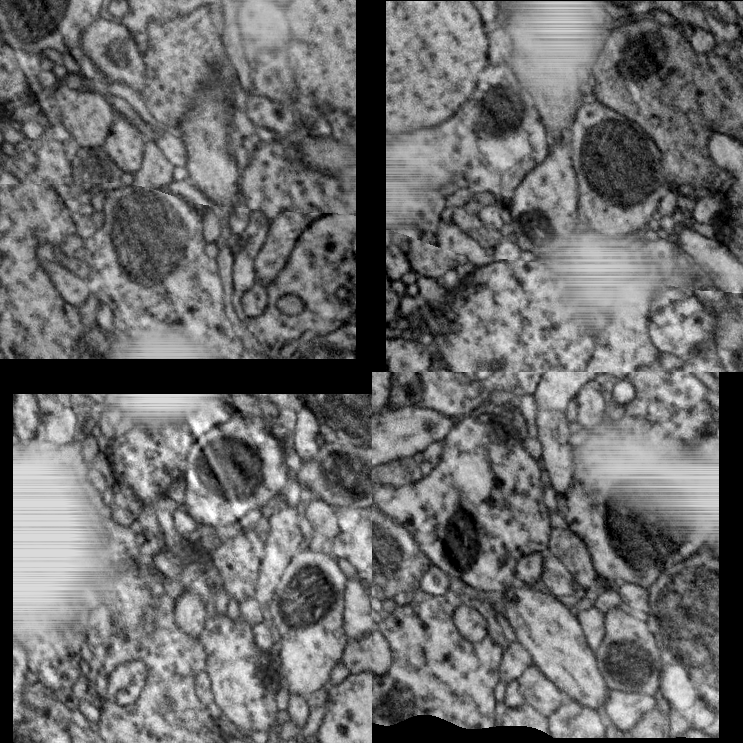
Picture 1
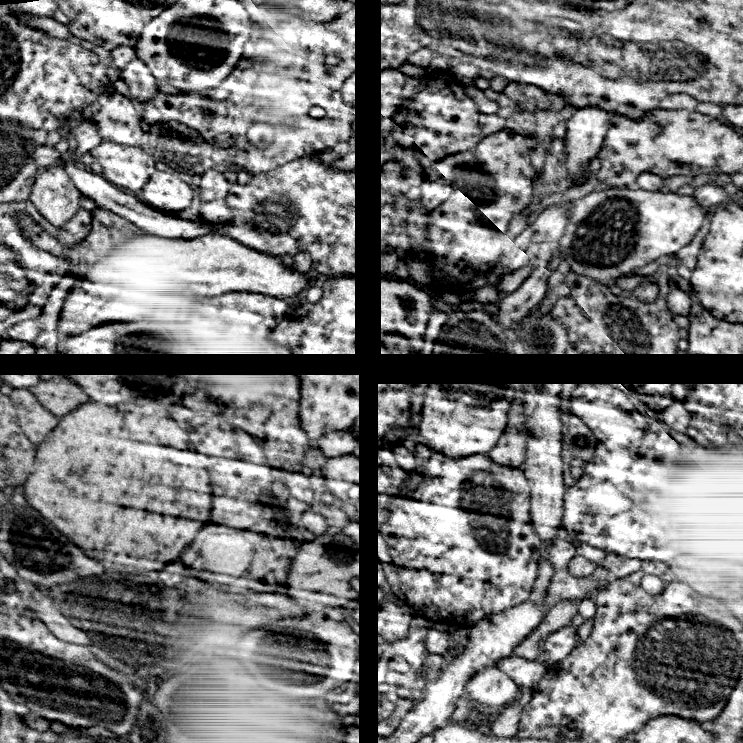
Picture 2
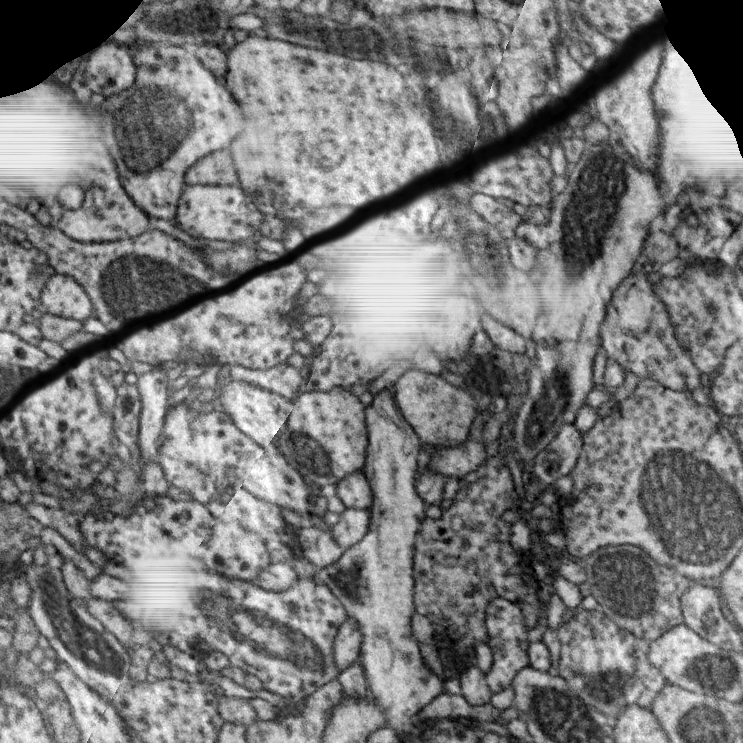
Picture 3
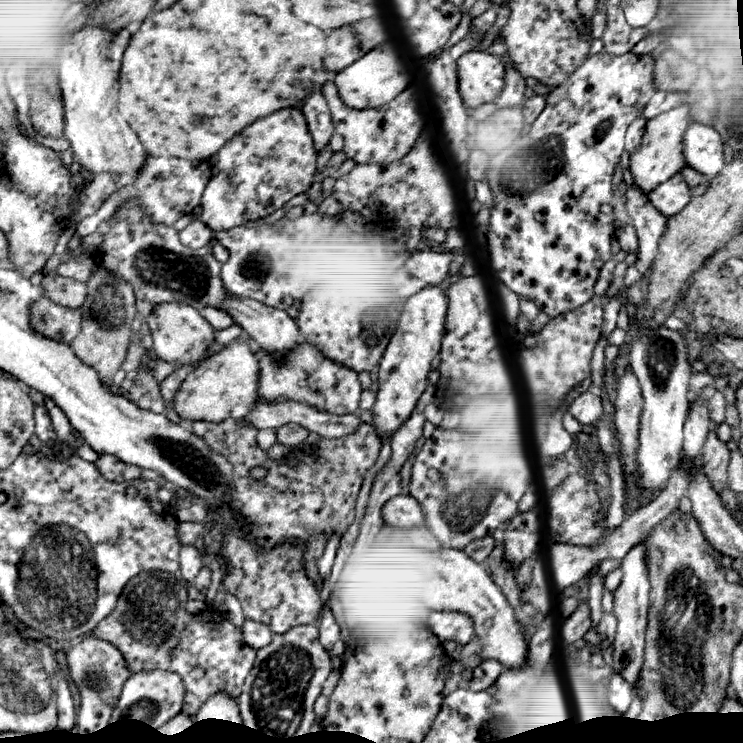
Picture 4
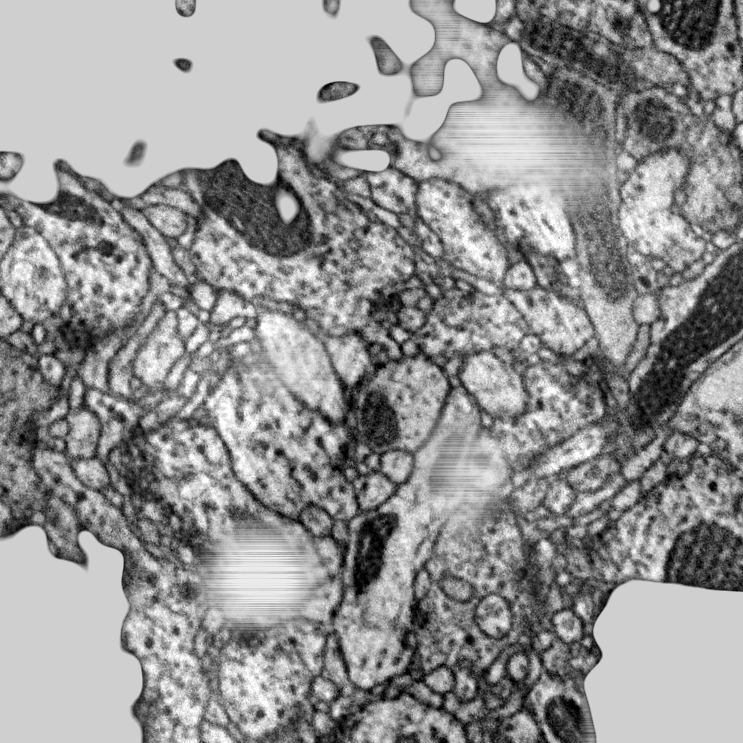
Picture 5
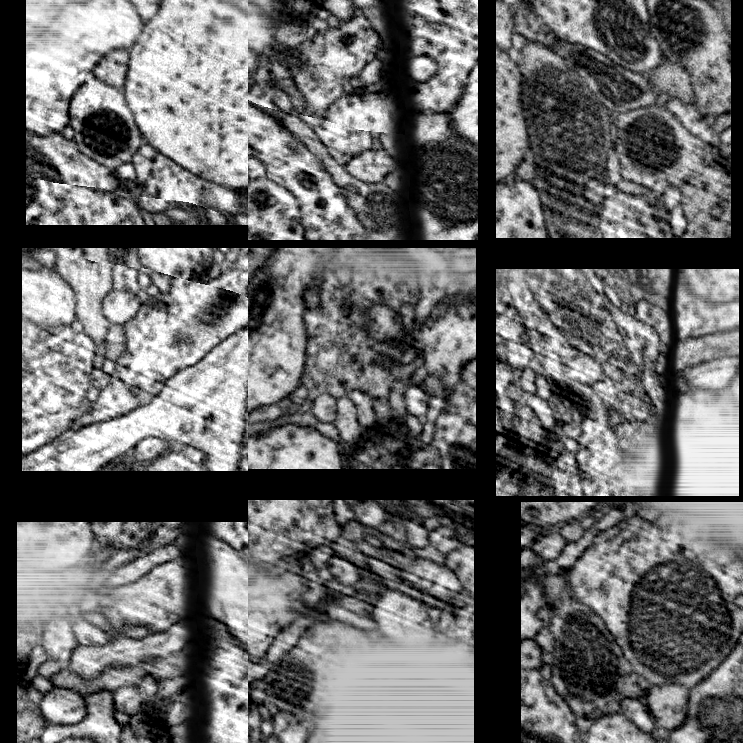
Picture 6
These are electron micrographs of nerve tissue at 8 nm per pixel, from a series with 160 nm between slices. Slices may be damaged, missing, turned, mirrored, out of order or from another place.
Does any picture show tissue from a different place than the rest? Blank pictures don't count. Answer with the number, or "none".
none

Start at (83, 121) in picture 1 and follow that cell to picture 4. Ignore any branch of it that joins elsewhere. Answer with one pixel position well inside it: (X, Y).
(480, 78)

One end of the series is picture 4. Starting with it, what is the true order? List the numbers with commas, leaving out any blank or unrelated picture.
4, 3, 5, 6, 2, 1

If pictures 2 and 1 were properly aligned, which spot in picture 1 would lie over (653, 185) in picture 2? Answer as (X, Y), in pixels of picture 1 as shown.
(276, 641)

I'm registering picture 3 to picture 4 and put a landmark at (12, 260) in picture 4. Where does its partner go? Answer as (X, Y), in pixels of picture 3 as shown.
(553, 191)

